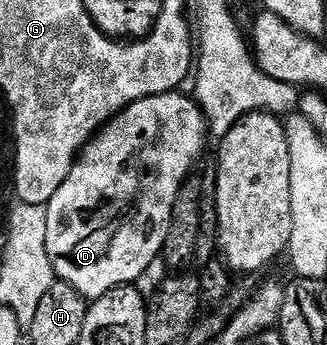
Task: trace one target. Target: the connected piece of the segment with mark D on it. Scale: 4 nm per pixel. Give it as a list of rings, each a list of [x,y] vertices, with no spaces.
[[[174,91],[164,93],[158,97],[148,97],[142,101],[137,101],[134,105],[128,105],[125,110],[118,113],[78,153],[77,161],[71,167],[63,187],[59,187],[59,191],[55,191],[55,195],[51,198],[48,205],[44,206],[47,211],[47,255],[51,259],[51,267],[56,280],[66,281],[79,295],[86,299],[96,299],[107,295],[107,291],[111,291],[120,285],[134,284],[143,271],[150,266],[151,261],[155,260],[156,257],[162,256],[165,240],[167,239],[167,231],[171,227],[171,215],[175,207],[175,199],[182,187],[185,186],[186,181],[189,180],[191,174],[196,170],[193,168],[196,167],[197,160],[200,159],[201,152],[205,149],[205,137],[207,138],[207,122],[204,113],[201,112],[201,106],[197,104],[192,96],[184,97],[183,94],[184,92]]]

